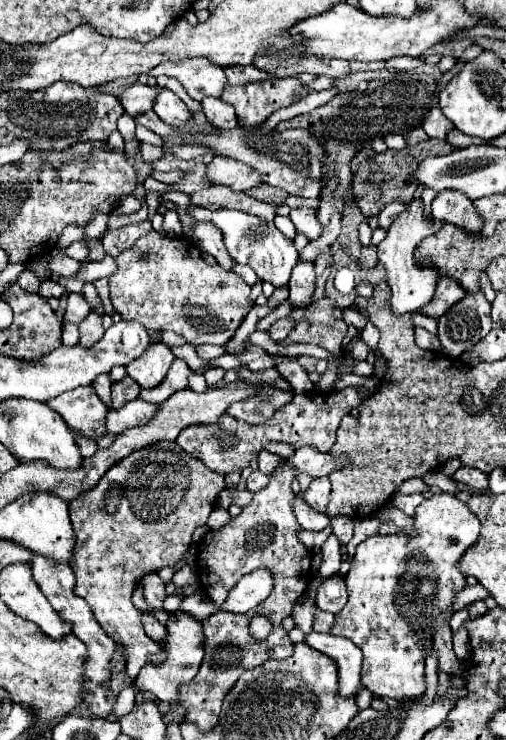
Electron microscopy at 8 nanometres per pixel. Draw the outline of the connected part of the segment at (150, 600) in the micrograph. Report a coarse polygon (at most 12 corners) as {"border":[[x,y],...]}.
{"border":[[158,575],[144,577],[144,599],[154,611],[164,609],[166,585]]}

